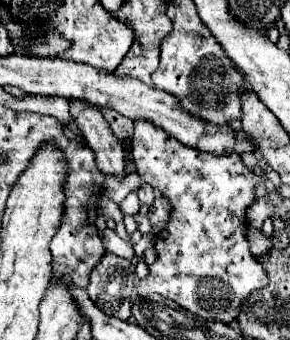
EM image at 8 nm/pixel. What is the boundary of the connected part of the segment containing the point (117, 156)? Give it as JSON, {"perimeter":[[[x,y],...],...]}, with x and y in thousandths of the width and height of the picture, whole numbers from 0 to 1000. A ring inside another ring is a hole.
{"perimeter":[[[248,291],[241,332],[248,332],[269,379],[283,385],[297,426],[324,444],[338,497],[359,515],[393,515],[393,521],[421,526],[434,515],[421,421],[393,403],[366,350],[345,338],[338,309],[310,309],[303,297]]]}

